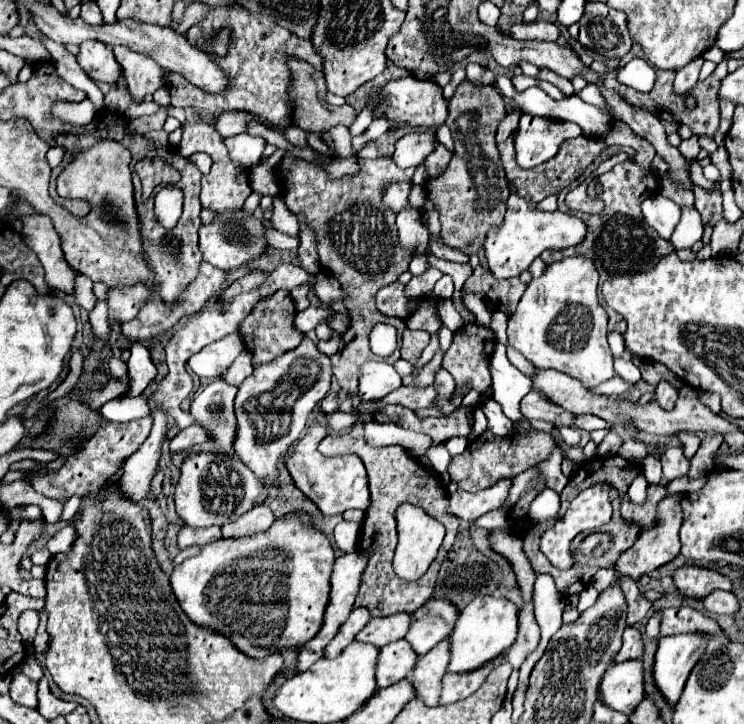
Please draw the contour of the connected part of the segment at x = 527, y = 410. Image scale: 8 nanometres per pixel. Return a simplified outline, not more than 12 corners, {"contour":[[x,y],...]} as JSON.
{"contour":[[534,389],[522,399],[526,419],[560,427],[574,425],[574,415]]}

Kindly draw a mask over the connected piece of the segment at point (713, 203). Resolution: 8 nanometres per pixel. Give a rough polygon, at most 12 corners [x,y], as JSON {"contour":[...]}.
{"contour":[[694,187],[696,209],[704,226],[708,245],[714,225],[722,219],[722,195]]}

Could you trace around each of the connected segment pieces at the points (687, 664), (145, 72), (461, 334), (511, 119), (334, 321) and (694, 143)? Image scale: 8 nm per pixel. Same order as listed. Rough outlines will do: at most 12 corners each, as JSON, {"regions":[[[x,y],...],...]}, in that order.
{"regions":[[[702,633],[660,637],[654,685],[676,705],[698,663]],[[114,45],[136,101],[162,87],[164,69],[152,57]],[[466,323],[454,333],[442,367],[454,381],[490,389],[492,329]],[[508,113],[496,133],[496,141],[506,141],[518,127],[518,115]],[[334,313],[328,325],[336,333],[346,333],[350,319],[344,313]],[[698,137],[682,141],[678,149],[686,159],[686,173],[700,151]]]}

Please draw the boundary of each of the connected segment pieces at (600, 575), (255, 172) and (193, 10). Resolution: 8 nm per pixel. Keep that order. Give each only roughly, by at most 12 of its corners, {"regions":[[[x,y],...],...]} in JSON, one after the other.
{"regions":[[[601,568],[592,584],[602,592],[616,581],[614,569]],[[270,165],[250,171],[250,187],[262,195],[278,195],[278,173]],[[190,3],[180,23],[172,21],[170,29],[184,33],[206,13],[206,7]]]}

